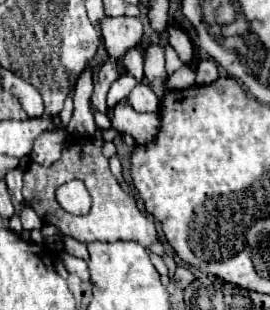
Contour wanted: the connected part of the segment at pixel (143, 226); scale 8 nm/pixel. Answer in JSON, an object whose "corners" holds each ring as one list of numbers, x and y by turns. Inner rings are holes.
{"corners":[[87,136,71,138,69,144,65,146,61,158,57,162,53,162,49,168,45,168,37,162,29,162,23,182,25,182,23,184,25,204,31,206,45,224,59,226,67,236,73,236,79,242,87,244,87,242,95,242,95,240,101,240,101,242,133,240,133,242,139,242,141,246,151,246,157,238,153,220,147,214,143,214,137,208,135,198,121,188,117,178,111,174,109,162,103,156,101,148,95,146,93,140],[65,180,83,180,85,182,85,186,91,194,89,214,73,216,59,206,59,202,55,200,55,190,61,184,65,184]]}

